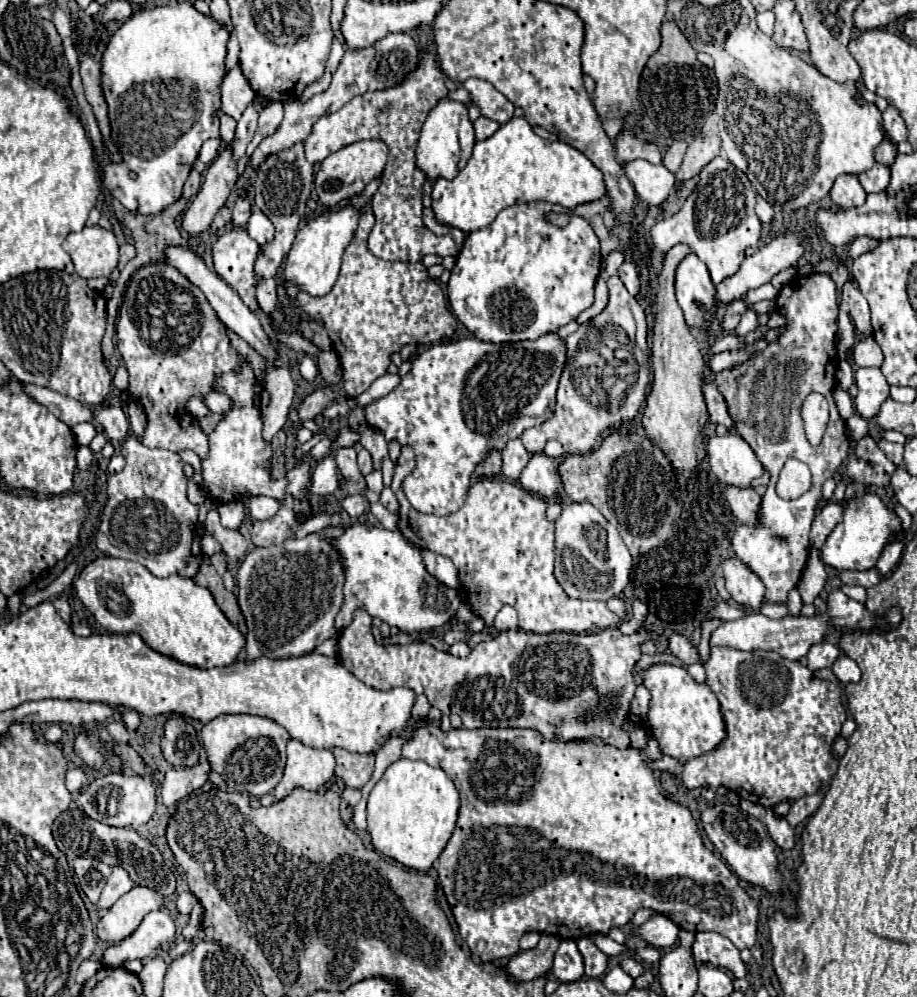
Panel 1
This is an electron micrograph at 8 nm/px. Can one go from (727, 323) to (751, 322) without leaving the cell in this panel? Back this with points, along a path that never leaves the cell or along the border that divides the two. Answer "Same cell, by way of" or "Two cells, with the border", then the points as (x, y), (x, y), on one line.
Two cells, with the border (733, 333), (733, 331), (736, 329), (736, 326), (738, 326), (738, 324), (740, 323), (742, 314), (750, 306)

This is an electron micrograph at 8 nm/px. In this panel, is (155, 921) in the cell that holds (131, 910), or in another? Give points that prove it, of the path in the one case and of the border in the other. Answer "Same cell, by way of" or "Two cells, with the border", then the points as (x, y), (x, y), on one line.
Two cells, with the border (104, 946), (119, 944), (120, 942), (122, 942), (122, 940), (129, 938), (140, 927), (142, 920), (150, 912), (159, 910), (164, 907)

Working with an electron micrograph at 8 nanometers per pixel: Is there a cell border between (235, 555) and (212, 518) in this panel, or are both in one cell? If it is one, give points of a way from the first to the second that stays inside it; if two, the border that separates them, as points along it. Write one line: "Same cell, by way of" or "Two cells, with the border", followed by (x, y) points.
Same cell, by way of (225, 535)

